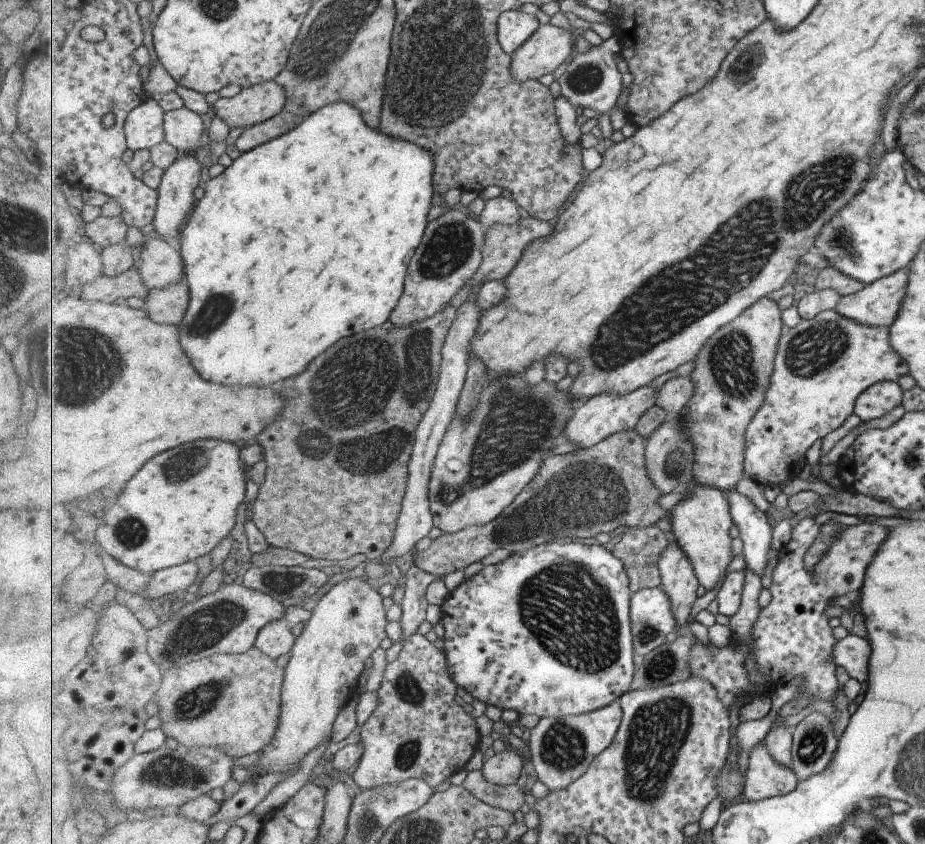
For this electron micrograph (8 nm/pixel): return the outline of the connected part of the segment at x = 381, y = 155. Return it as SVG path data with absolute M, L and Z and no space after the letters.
M346 102L332 103L302 120L302 128L298 127L298 130L290 131L288 135L244 153L220 176L212 178L205 188L204 198L196 204L181 240L177 243L185 260L185 272L191 290L188 312L178 325L181 340L184 342L182 348L194 360L194 368L210 382L230 386L276 386L278 382L304 374L308 366L320 354L338 344L340 338L352 338L360 332L386 324L388 320L392 320L393 312L405 295L410 265L425 239L425 232L430 224L428 220L434 200L434 177L439 160L435 153L414 143L390 138L370 128L364 122L362 112Z

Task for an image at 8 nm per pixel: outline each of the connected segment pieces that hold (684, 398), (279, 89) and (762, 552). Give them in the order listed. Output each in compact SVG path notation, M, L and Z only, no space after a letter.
M693 376L672 378L660 388L657 404L669 413L680 416L695 393Z
M268 81L251 87L231 98L220 98L212 106L216 116L233 128L252 128L279 115L286 106L286 89L276 81Z
M737 489L728 496L735 525L740 529L746 567L764 574L770 562L770 550L780 547L784 538L779 529L772 526L769 514L760 510L748 496L740 494Z

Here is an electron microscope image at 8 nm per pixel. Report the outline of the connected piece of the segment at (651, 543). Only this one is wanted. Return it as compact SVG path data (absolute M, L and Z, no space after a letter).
M658 527L628 528L622 539L615 545L615 555L621 558L629 570L631 588L634 594L642 589L662 587L661 560L672 542L668 541L668 534Z

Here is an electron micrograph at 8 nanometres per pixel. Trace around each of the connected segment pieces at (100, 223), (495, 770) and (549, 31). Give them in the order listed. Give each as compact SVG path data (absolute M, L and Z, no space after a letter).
M123 215L117 217L98 217L95 221L84 225L83 238L100 246L121 243L128 236L129 224Z
M504 751L488 759L482 768L488 782L495 785L516 785L526 768L524 756L515 751Z
M554 24L542 25L537 34L512 55L512 74L519 81L538 81L556 72L574 54L575 37L579 32Z

